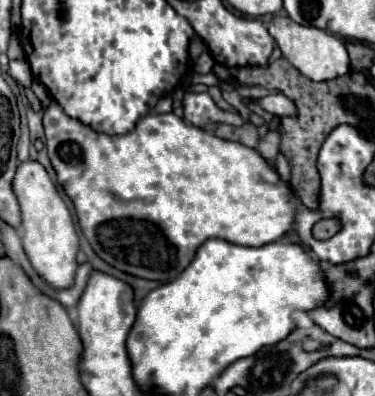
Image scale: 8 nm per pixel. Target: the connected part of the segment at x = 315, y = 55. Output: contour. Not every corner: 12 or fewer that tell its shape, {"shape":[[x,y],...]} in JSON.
{"shape":[[275,16],[269,34],[303,76],[349,72],[343,42]]}

